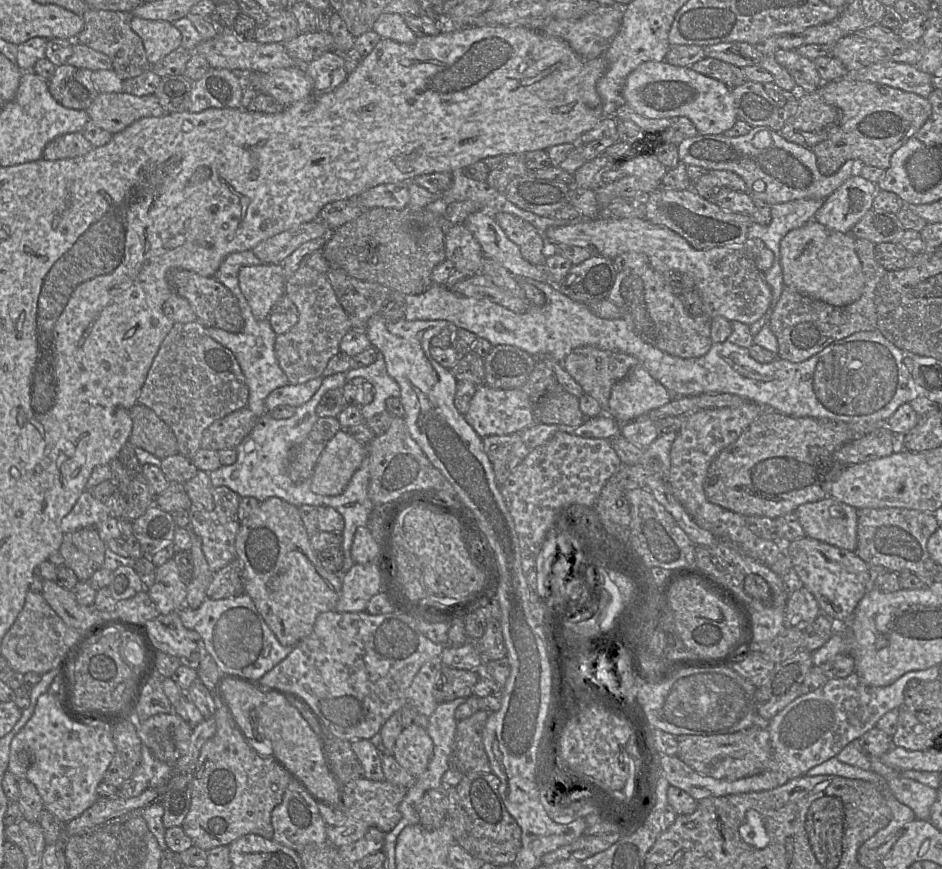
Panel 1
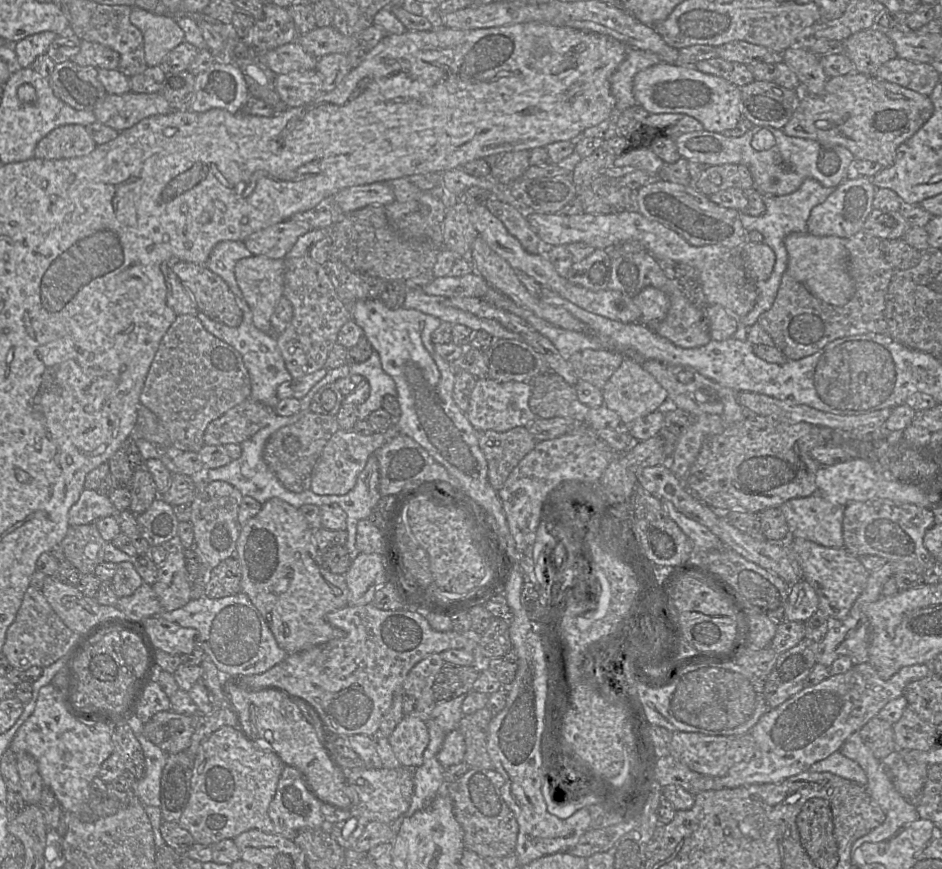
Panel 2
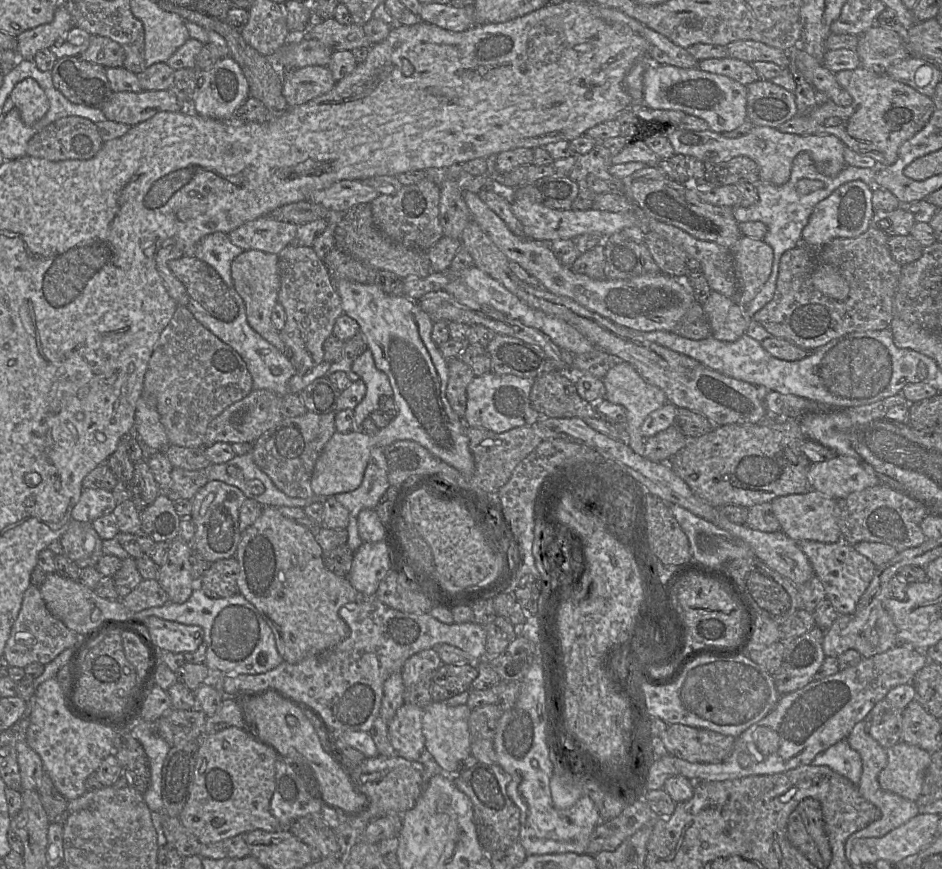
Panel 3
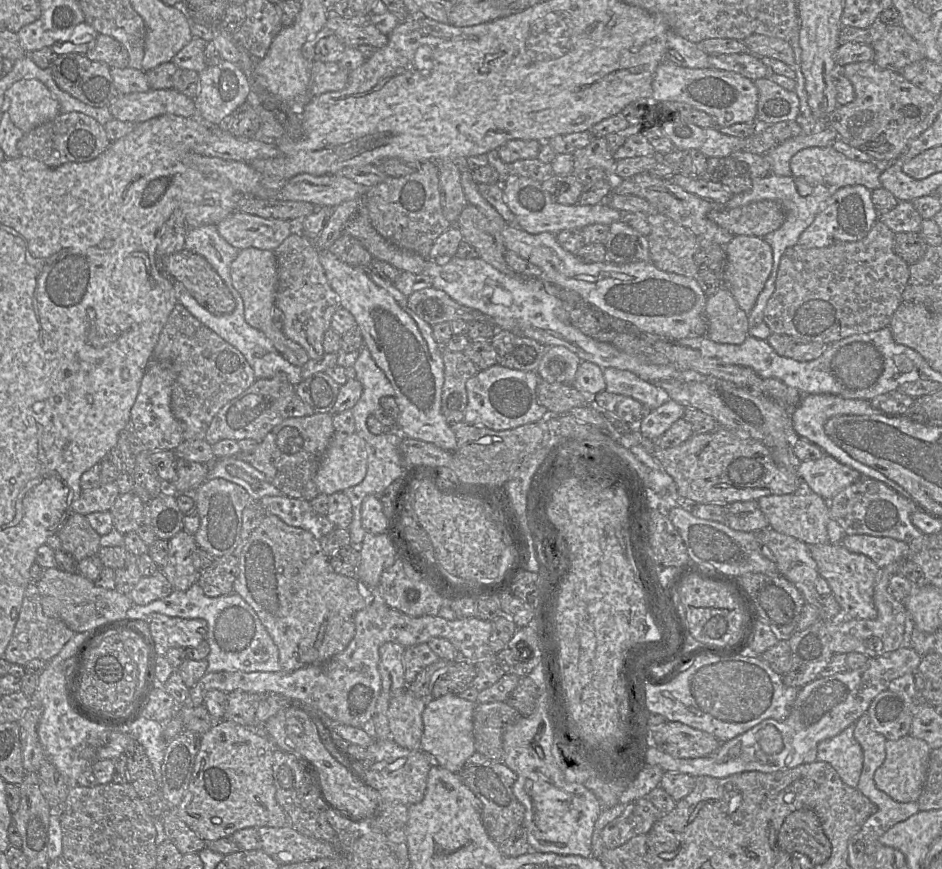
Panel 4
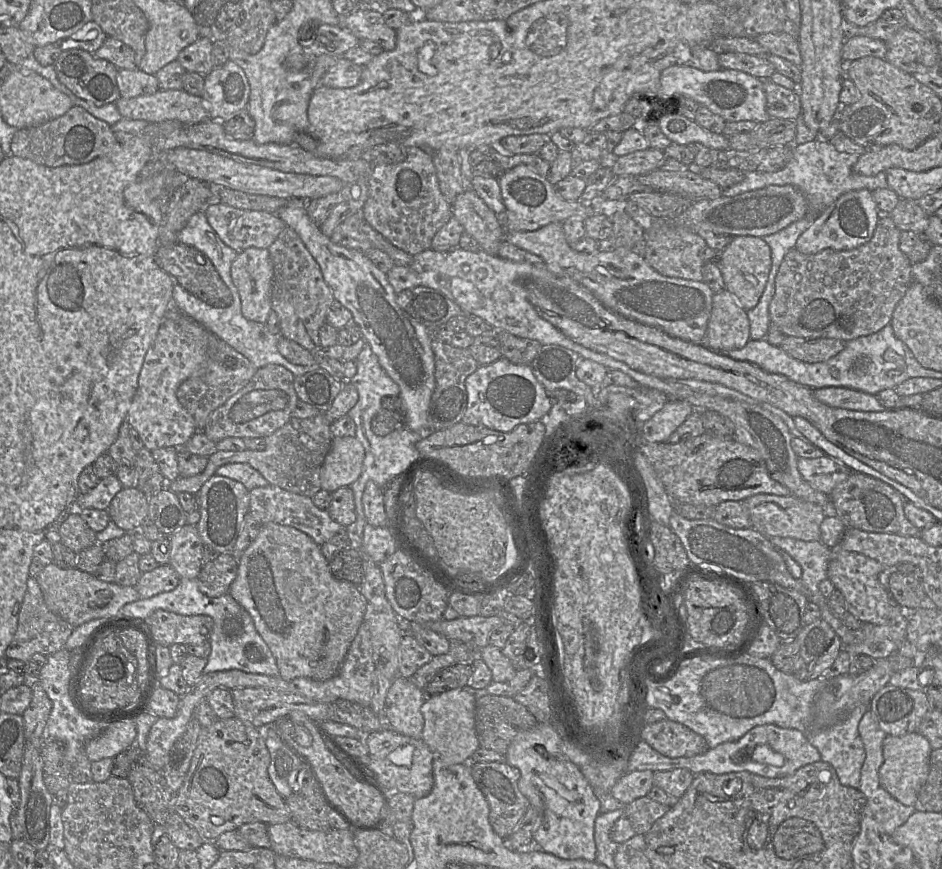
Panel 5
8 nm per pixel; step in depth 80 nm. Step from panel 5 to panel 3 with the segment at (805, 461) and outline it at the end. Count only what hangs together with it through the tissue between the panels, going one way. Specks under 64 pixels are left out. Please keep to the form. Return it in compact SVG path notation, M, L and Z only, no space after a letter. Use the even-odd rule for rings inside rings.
M843 456L811 463L807 478L812 489L834 500L881 484L878 477L868 473L858 460Z

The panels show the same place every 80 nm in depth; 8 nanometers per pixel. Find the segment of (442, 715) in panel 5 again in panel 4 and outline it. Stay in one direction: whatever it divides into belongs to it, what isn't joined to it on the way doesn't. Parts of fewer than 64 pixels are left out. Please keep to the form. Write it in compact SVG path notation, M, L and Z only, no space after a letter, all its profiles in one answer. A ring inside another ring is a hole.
M456 694L440 698L429 698L423 711L423 735L421 749L436 759L438 765L453 773L458 773L466 760L474 753L473 711L476 703Z

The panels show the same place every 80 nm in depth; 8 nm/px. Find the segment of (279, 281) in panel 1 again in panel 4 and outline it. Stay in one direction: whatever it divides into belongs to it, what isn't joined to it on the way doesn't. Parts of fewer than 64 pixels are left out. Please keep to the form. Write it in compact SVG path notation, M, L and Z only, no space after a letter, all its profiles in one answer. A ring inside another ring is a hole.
M253 247L239 251L231 264L230 275L234 288L243 300L245 321L263 332L283 358L291 364L300 367L306 364L310 359L306 350L287 338L282 330L275 327L272 320L278 283L277 259L274 251Z

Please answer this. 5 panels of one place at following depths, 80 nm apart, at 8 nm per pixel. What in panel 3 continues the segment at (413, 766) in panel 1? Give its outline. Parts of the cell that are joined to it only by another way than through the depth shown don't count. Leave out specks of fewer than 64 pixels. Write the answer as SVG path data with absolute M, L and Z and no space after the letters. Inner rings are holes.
M404 703L388 723L390 742L396 755L418 761L425 748L422 728L424 709Z

